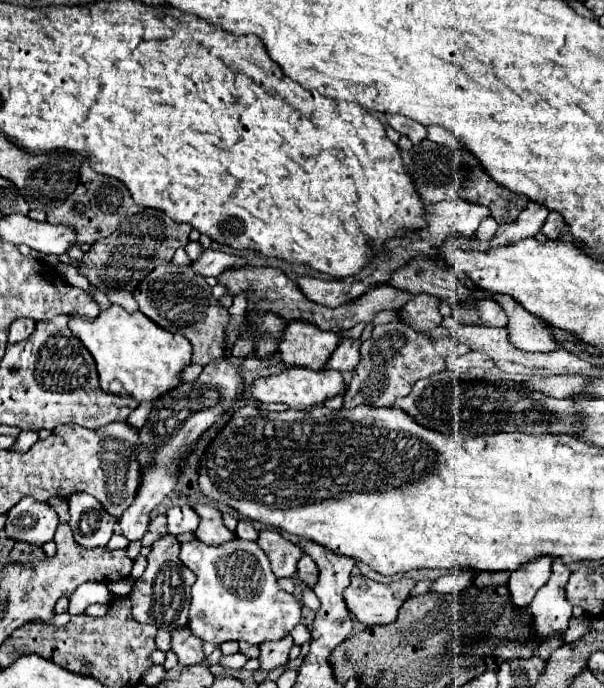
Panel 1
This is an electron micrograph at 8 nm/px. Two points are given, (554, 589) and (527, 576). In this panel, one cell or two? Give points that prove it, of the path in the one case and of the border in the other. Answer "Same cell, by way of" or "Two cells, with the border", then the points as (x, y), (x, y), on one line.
Two cells, with the border (527, 608), (527, 606), (532, 602), (532, 599), (534, 599), (534, 597), (536, 596), (536, 593), (548, 582), (548, 579), (551, 575), (553, 560)

